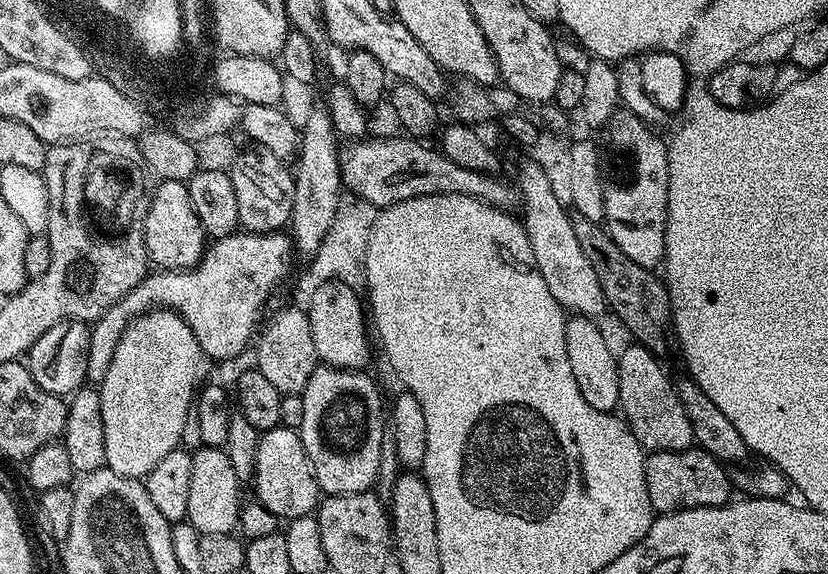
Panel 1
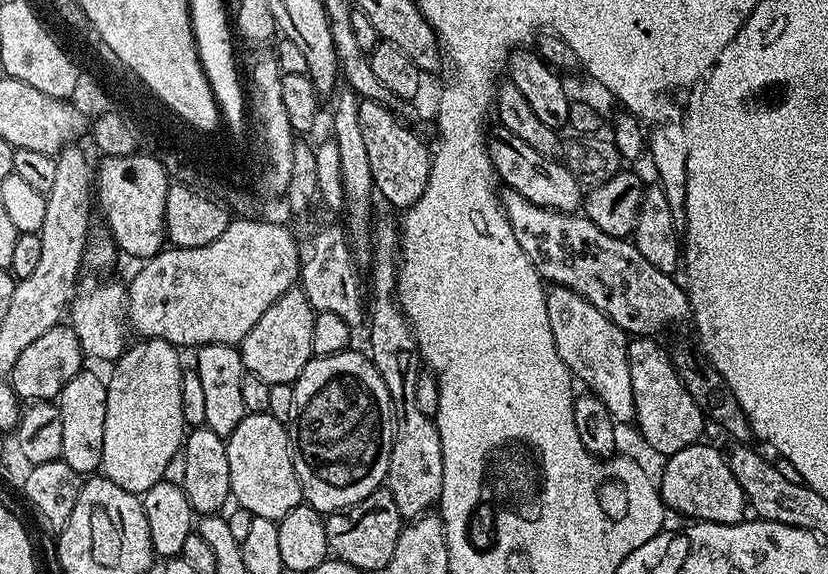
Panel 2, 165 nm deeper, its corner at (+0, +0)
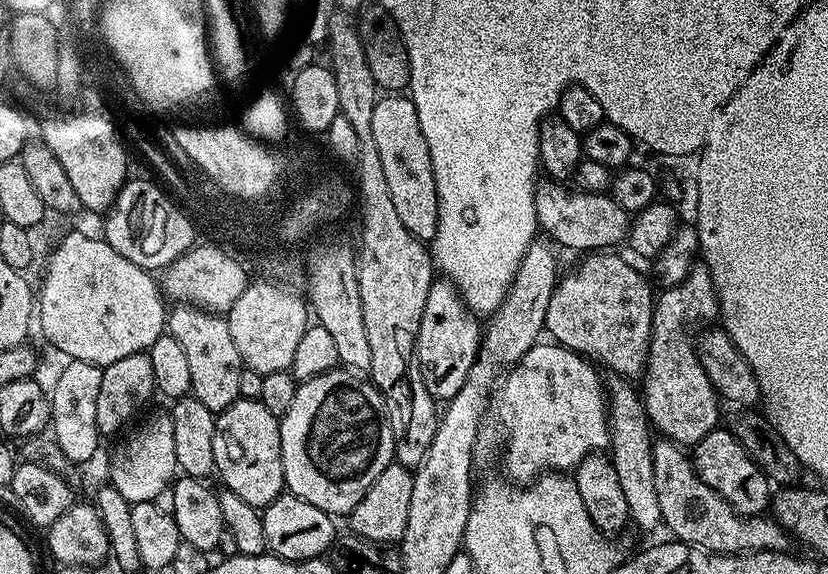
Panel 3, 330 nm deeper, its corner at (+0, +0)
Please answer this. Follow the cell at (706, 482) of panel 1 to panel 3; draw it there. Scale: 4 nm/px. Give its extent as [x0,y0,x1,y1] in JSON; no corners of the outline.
[690,426,774,518]

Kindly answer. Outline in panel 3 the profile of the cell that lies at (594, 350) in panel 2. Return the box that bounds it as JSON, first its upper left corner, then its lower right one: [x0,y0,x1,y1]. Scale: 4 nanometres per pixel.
[606,378,661,532]

